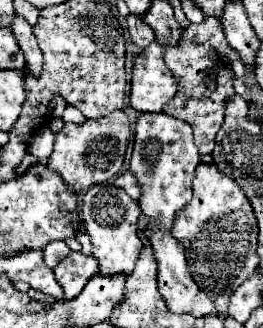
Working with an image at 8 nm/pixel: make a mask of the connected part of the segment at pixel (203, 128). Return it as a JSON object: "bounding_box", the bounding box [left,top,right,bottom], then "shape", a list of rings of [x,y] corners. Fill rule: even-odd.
{"bounding_box":[163,17,239,155],"shape":[[[209,17],[201,21],[199,25],[189,25],[189,29],[183,33],[183,39],[179,41],[177,47],[167,47],[163,55],[167,67],[175,75],[175,81],[179,83],[179,91],[175,97],[163,107],[163,111],[175,119],[181,119],[191,125],[193,135],[195,135],[195,145],[199,149],[199,155],[207,155],[215,147],[215,135],[223,123],[223,111],[225,111],[225,97],[233,95],[233,71],[231,71],[231,61],[239,59],[235,51],[225,41],[223,27],[215,17]],[[215,69],[217,73],[217,89],[211,91],[203,83],[203,73]]]}

